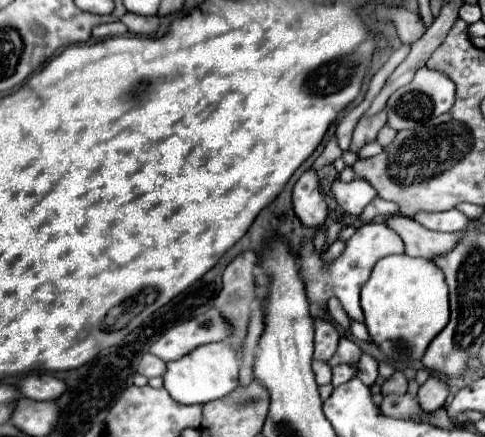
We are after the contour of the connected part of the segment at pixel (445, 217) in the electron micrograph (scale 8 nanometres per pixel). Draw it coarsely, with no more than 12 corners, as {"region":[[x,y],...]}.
{"region":[[459,209],[421,212],[414,219],[441,232],[467,229],[469,217]]}

